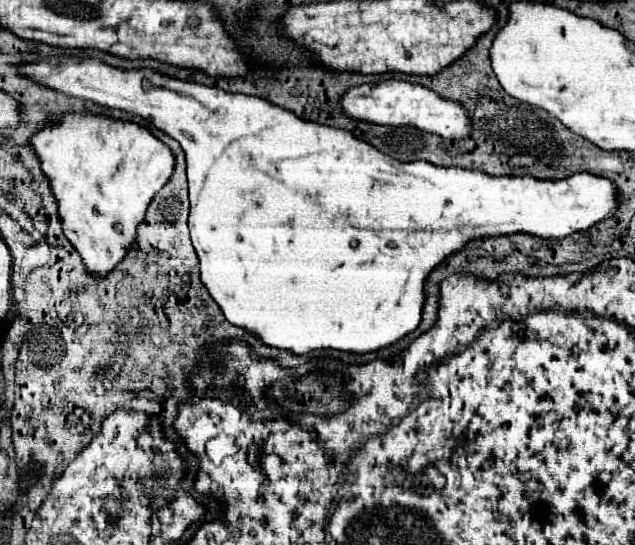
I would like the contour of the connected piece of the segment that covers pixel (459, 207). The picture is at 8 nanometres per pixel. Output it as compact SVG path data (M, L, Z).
M51 57L41 59L41 63L25 65L21 67L21 73L45 87L51 87L55 91L61 91L71 97L89 99L93 103L105 105L109 109L121 109L133 115L139 115L147 121L151 121L157 129L167 133L169 137L177 139L185 151L187 157L187 177L189 177L189 199L191 199L191 213L189 213L189 231L193 247L199 255L201 263L201 281L207 287L209 295L215 299L215 303L221 307L225 319L233 325L241 325L241 329L255 335L263 345L291 351L295 355L307 355L317 349L335 349L345 353L371 353L379 351L383 347L389 347L397 341L401 341L405 335L413 333L421 323L421 311L425 303L425 281L427 275L441 265L447 257L461 251L469 241L483 239L483 237L497 237L497 235L511 235L511 233L531 233L535 237L543 239L563 239L575 231L587 229L595 225L599 219L605 219L607 215L615 213L615 207L619 205L615 199L615 185L609 179L591 175L591 173L577 173L573 177L561 179L561 181L541 181L541 179L527 179L527 177L493 177L481 171L465 171L457 167L435 167L427 161L413 161L413 163L401 163L395 161L369 143L363 143L359 139L353 139L351 133L319 125L319 123L307 123L299 119L297 115L291 115L291 111L273 107L265 99L251 97L251 95L237 95L227 93L215 87L205 87L199 83L179 81L161 75L153 69L117 69L101 63L99 59L77 59L77 57Z

